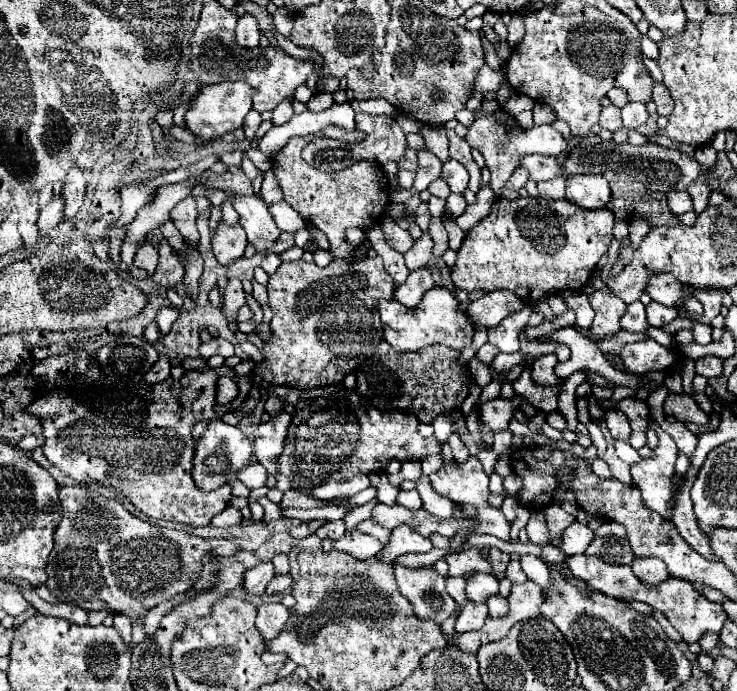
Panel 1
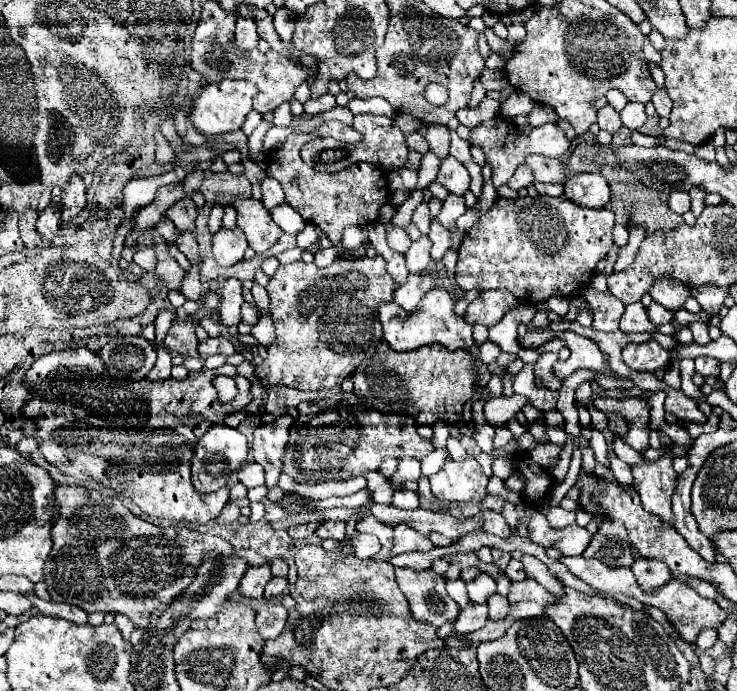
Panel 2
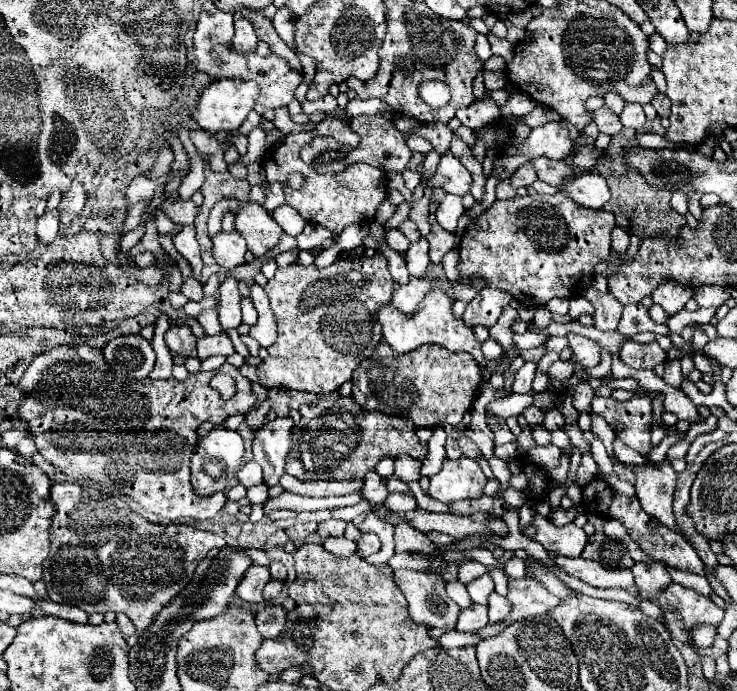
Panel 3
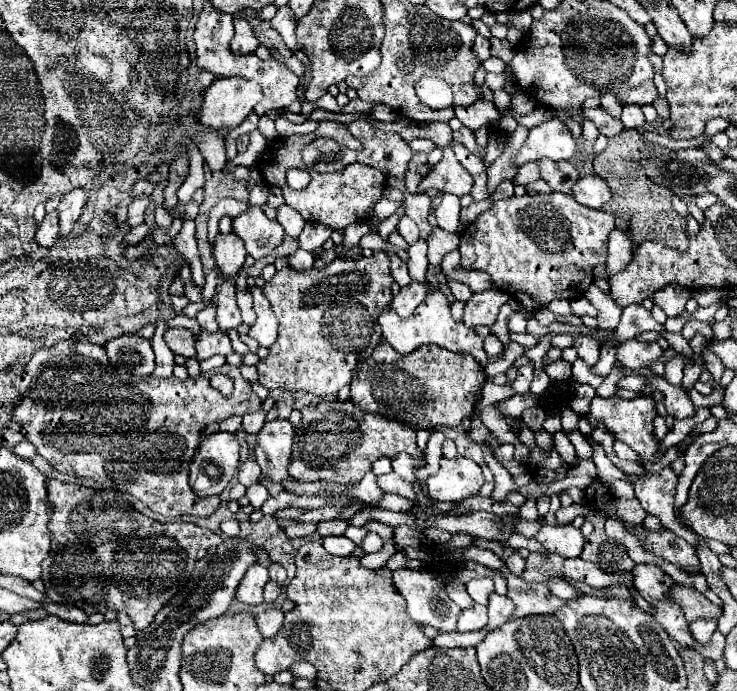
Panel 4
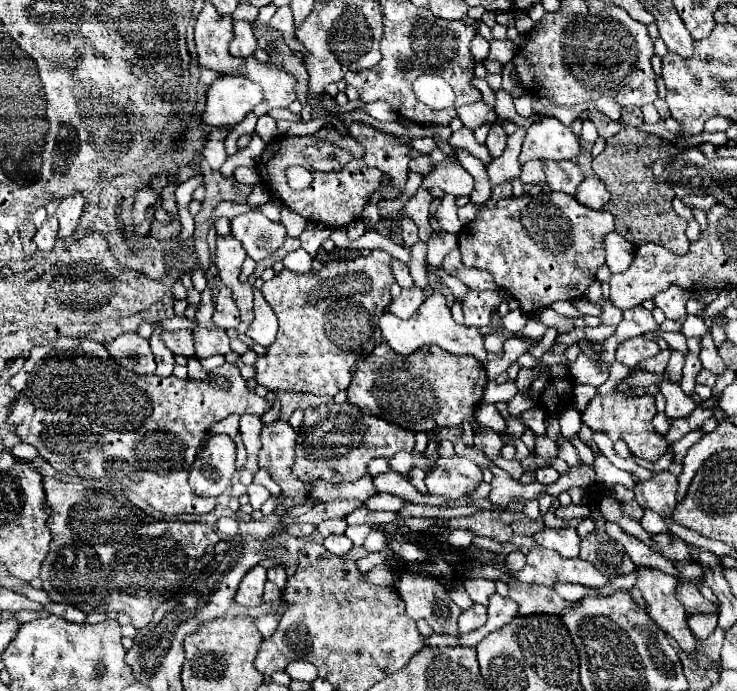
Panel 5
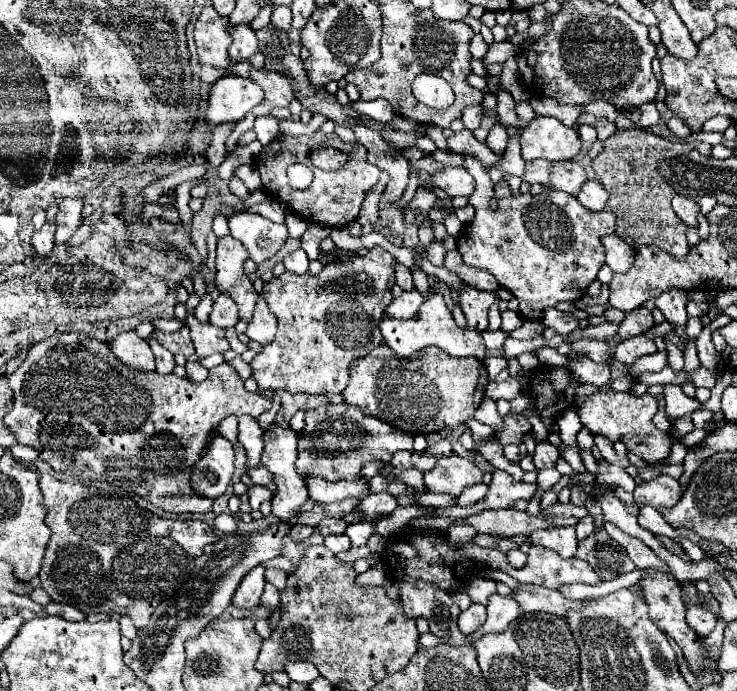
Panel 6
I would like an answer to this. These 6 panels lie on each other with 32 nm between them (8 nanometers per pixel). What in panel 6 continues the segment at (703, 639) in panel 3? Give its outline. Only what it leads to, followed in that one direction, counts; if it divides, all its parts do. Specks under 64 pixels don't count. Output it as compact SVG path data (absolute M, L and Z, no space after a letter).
M686 604L686 622L698 632L698 636L706 638L712 632L712 628L716 626L716 620L718 618L712 612L702 610L694 604Z

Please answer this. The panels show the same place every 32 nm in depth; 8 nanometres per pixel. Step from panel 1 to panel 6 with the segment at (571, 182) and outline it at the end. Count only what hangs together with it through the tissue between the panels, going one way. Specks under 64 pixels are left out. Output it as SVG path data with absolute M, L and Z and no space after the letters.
M588 180L588 184L584 184L578 194L578 202L592 212L604 210L606 200L608 200L608 192L604 190L604 186L598 180Z

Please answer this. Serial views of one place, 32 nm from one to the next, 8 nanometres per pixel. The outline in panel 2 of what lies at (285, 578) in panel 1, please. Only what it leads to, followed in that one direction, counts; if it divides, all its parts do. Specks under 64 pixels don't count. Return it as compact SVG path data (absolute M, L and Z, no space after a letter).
M272 578L268 582L268 586L264 588L264 598L274 598L274 596L280 596L288 586L288 580L286 578Z

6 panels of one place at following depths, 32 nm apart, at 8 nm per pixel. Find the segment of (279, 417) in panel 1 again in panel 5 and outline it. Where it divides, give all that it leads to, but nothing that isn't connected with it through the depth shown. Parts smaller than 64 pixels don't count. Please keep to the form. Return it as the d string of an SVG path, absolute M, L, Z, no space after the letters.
M272 422L262 430L260 468L268 470L274 482L282 488L284 500L274 508L274 514L284 518L294 506L300 506L308 498L304 482L292 474L296 432L286 422Z

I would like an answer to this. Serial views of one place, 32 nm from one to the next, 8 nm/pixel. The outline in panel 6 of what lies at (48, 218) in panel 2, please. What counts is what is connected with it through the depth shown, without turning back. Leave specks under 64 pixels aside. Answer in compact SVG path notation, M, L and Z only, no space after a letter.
M52 220L52 222L46 222L40 228L38 236L32 236L32 246L34 246L38 256L48 256L52 252L52 248L54 248L54 230L56 230L56 222Z

